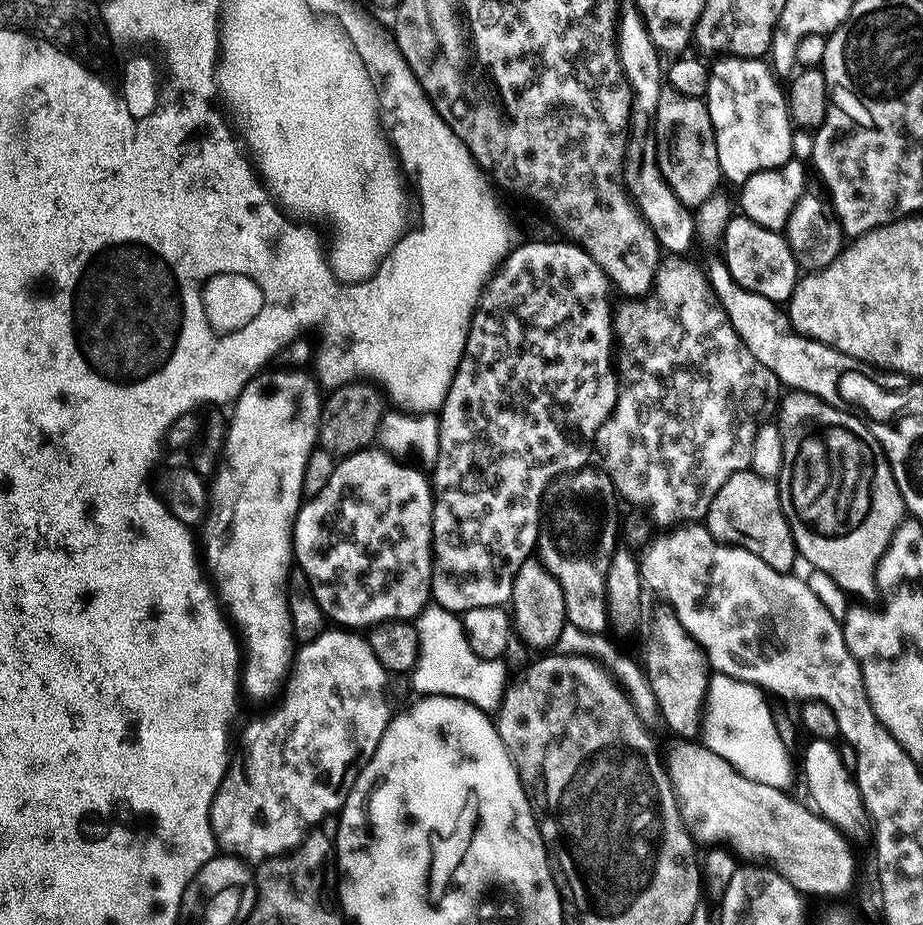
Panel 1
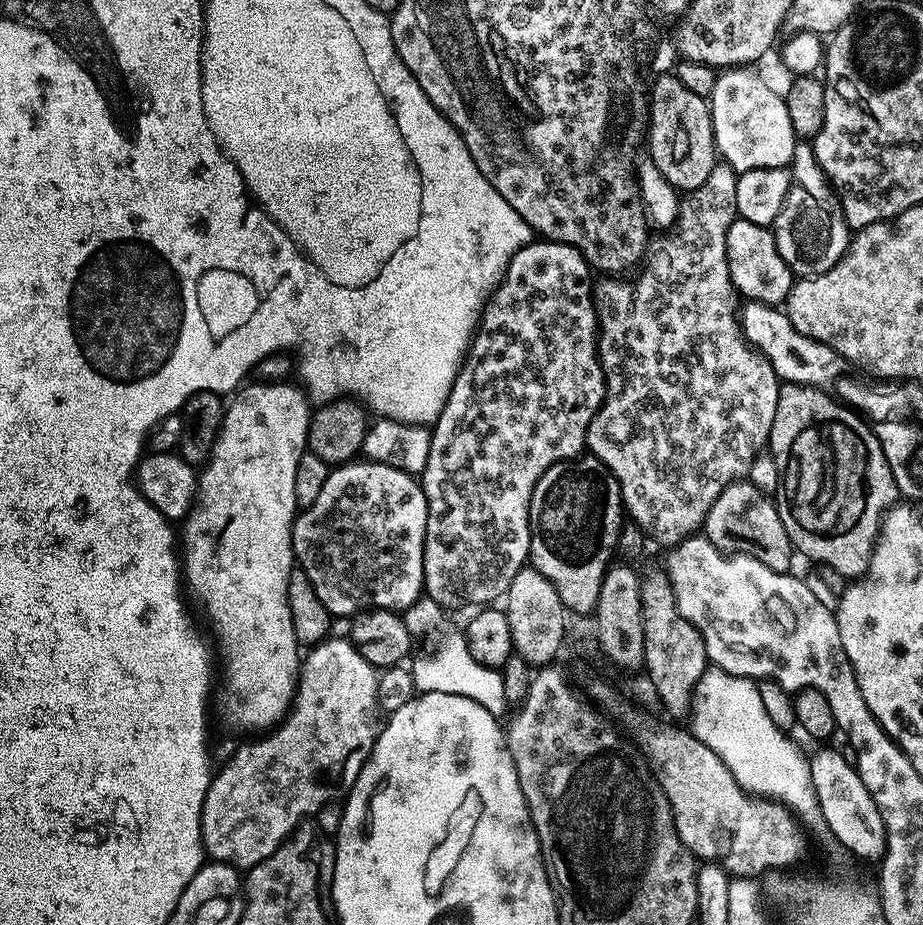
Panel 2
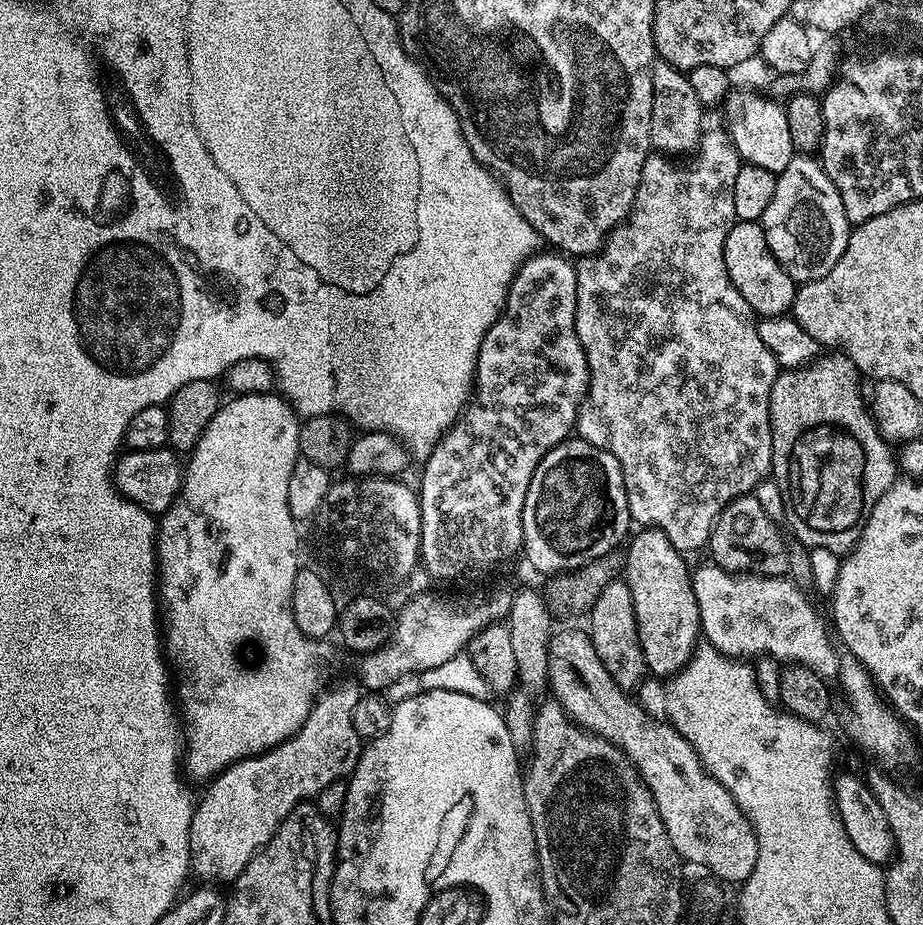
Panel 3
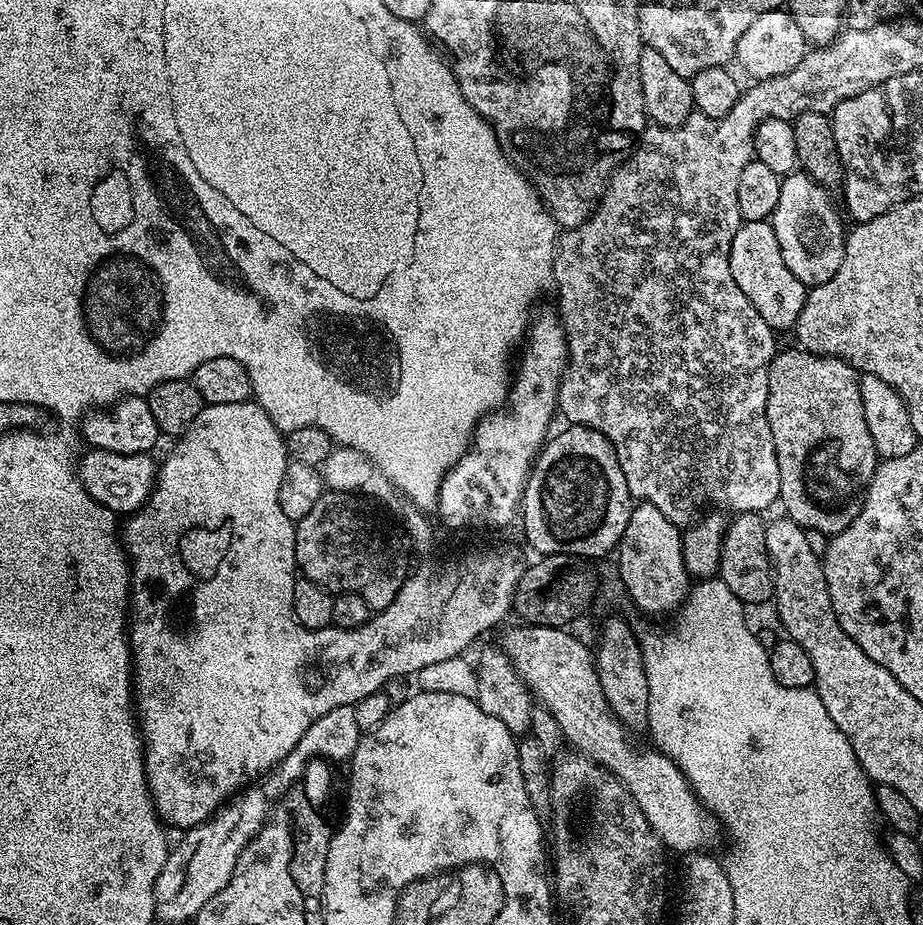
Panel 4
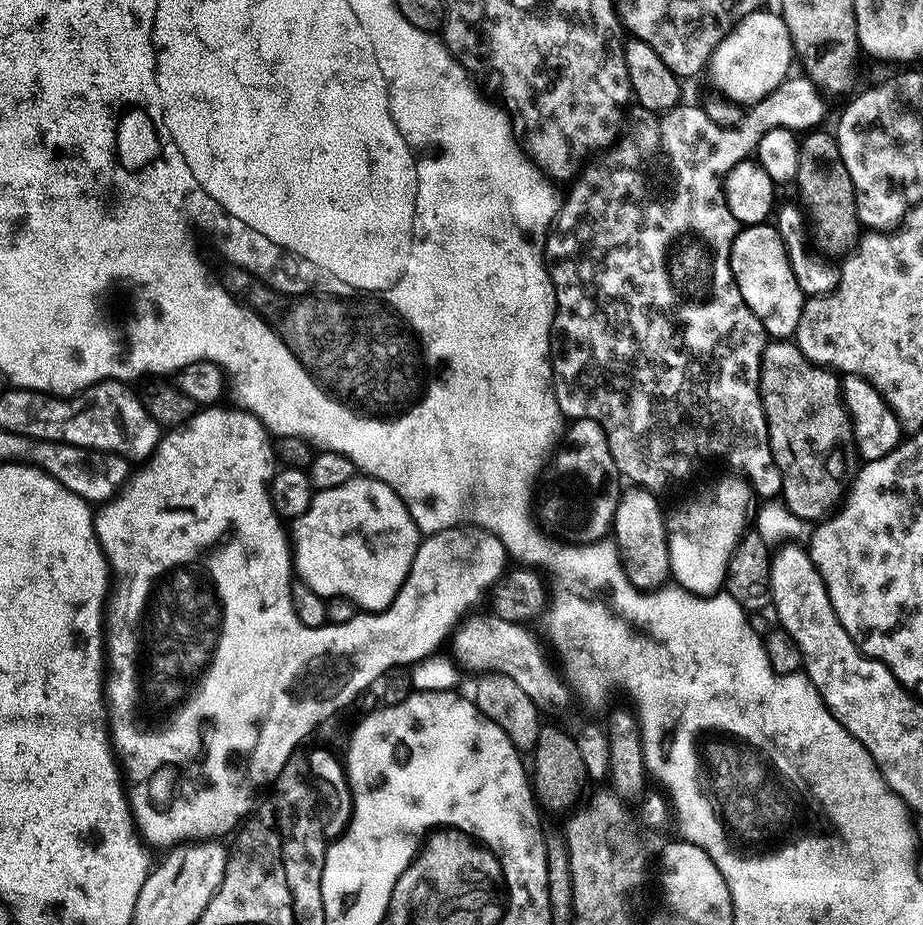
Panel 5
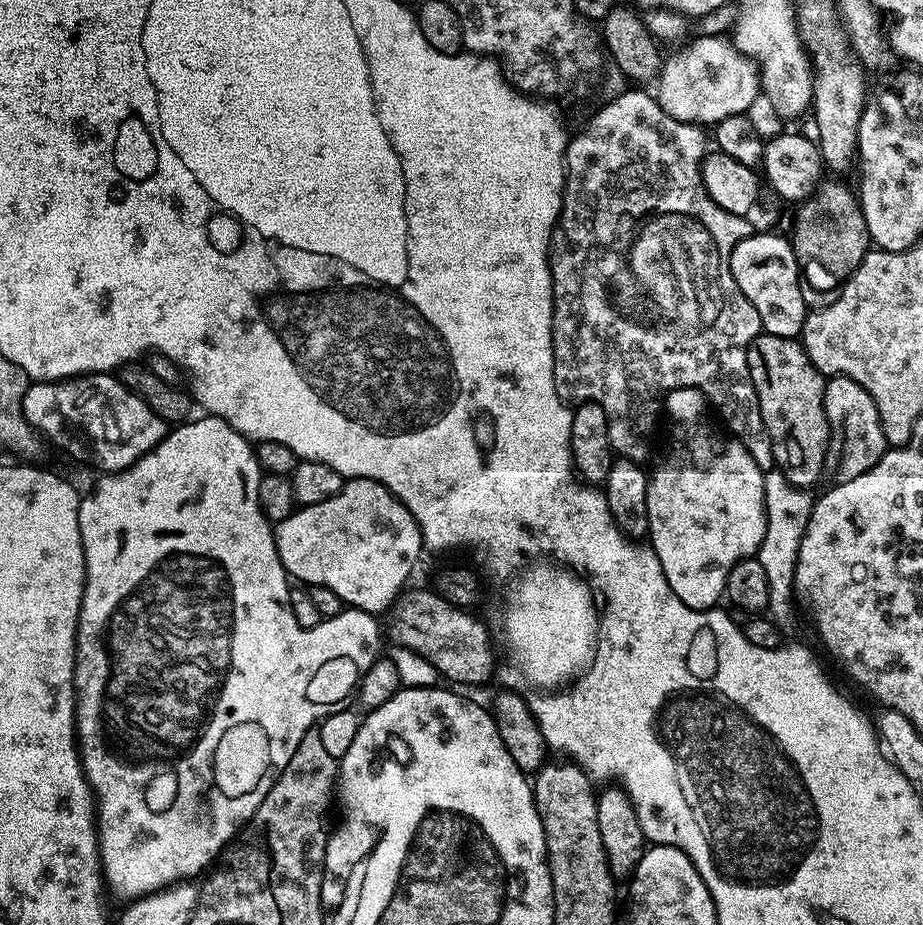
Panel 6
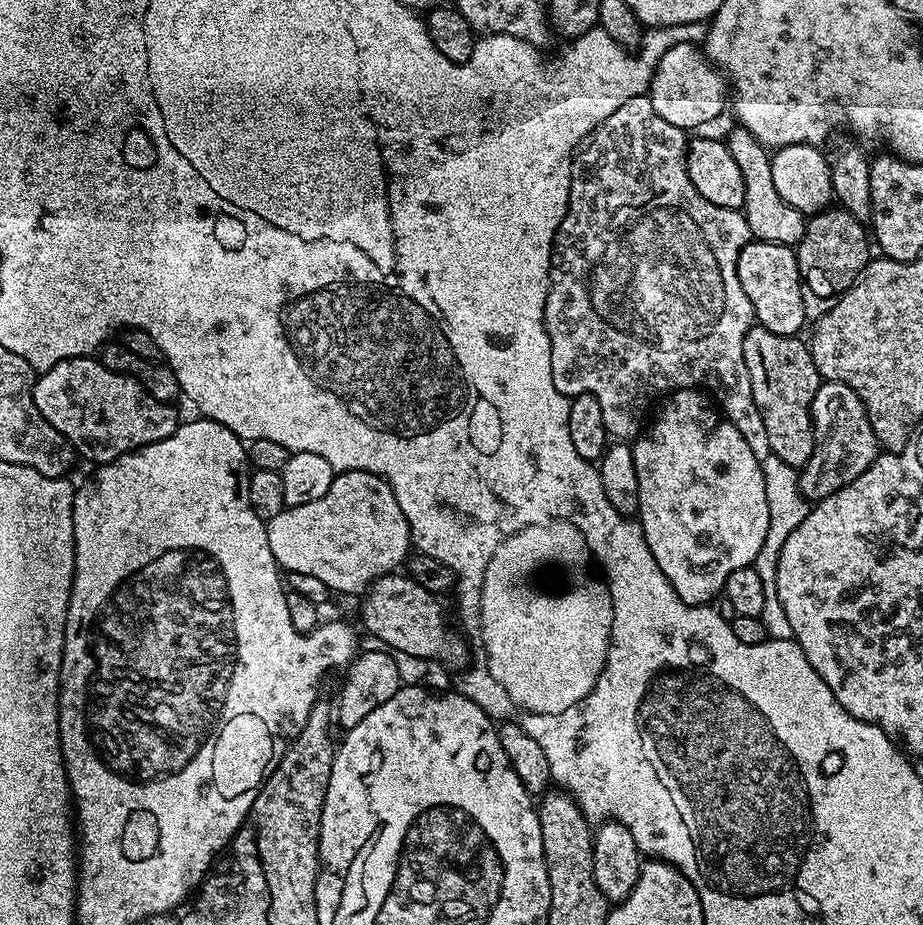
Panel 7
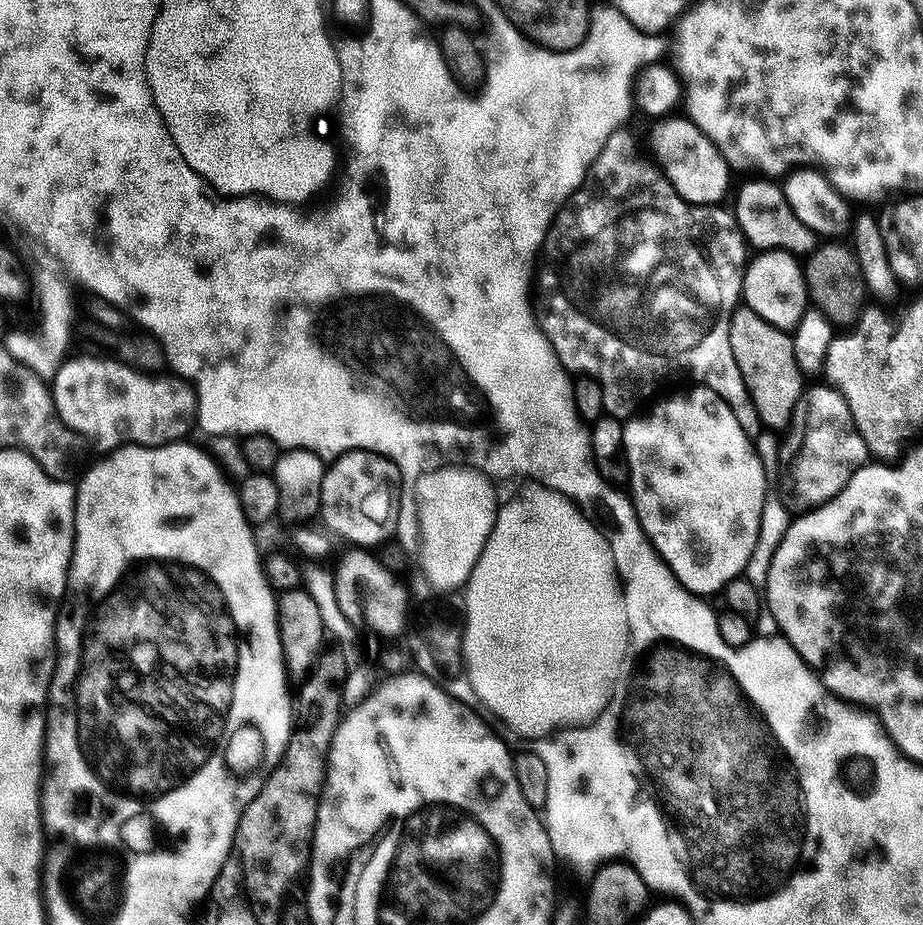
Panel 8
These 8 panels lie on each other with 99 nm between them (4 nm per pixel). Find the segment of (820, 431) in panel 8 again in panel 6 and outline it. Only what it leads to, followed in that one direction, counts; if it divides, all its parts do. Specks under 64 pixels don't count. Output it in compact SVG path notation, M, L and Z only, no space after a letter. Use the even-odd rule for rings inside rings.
M834 376L824 385L824 409L830 433L824 467L835 483L850 482L850 478L858 478L858 474L866 474L866 470L875 466L889 447L882 434L878 406L874 406L874 398L858 382L849 376Z

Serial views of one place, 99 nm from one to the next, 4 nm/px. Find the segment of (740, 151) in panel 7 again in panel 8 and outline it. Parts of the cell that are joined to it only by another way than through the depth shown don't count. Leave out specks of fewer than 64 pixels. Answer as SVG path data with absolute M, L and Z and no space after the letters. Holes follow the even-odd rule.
M768 178L750 180L744 183L737 196L734 215L737 228L743 233L747 243L759 251L783 250L795 256L807 254L817 243L817 236L804 223L798 221L798 216L791 210L785 200L783 187Z

